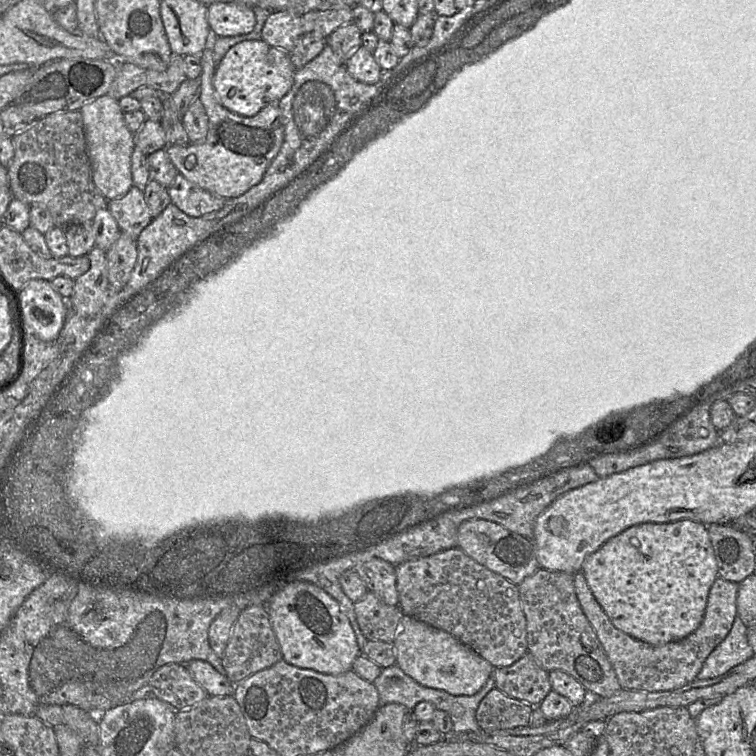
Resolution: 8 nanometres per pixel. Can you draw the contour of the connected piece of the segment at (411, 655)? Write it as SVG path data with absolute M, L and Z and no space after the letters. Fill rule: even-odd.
M415 618L400 620L399 631L393 641L396 665L418 684L443 690L455 696L478 693L494 671L494 667L476 652L449 633L433 628Z

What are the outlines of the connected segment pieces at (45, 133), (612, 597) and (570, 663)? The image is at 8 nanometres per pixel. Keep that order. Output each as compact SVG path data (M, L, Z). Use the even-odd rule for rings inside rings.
M79 111L52 113L36 119L31 125L13 135L12 141L14 156L7 171L13 197L28 206L43 205L46 207L56 227L62 228L70 223L92 222L97 211L108 206L108 200L93 182L83 121Z
M691 520L632 526L604 543L585 559L581 572L612 624L622 632L653 646L680 641L700 626L718 568L707 526Z
M539 568L517 586L526 619L527 653L548 672L560 670L575 678L587 691L607 698L622 687L589 621L585 617L574 587L574 574Z

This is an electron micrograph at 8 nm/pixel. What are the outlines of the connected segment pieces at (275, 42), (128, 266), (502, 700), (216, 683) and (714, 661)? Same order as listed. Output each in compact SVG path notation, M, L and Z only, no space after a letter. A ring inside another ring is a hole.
M287 11L271 12L261 32L266 43L288 53L294 49L302 35L301 16Z
M121 233L106 252L108 280L112 290L121 290L128 283L137 260L137 243Z
M494 688L480 702L476 721L483 731L528 727L534 707Z
M194 659L186 664L193 679L204 689L208 696L227 696L233 692L234 684L226 675L220 674L206 661Z
M736 615L728 635L706 658L697 675L698 680L724 675L731 668L754 656L747 640L747 629L740 617Z

